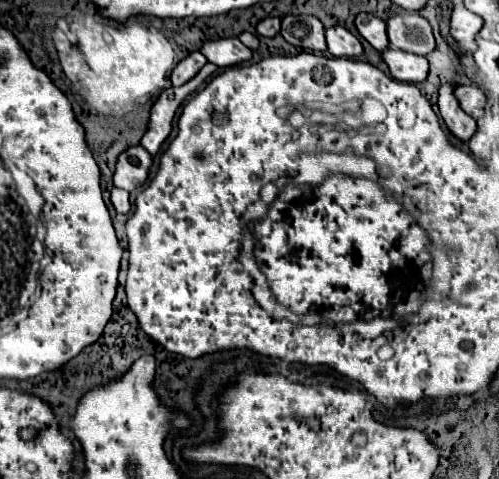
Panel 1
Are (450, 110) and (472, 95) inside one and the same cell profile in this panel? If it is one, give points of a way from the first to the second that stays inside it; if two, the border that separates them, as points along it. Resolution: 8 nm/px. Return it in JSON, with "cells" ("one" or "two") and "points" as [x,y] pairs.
{"cells":"two","points":[[456,86],[454,95],[457,97],[458,103],[476,121]]}

